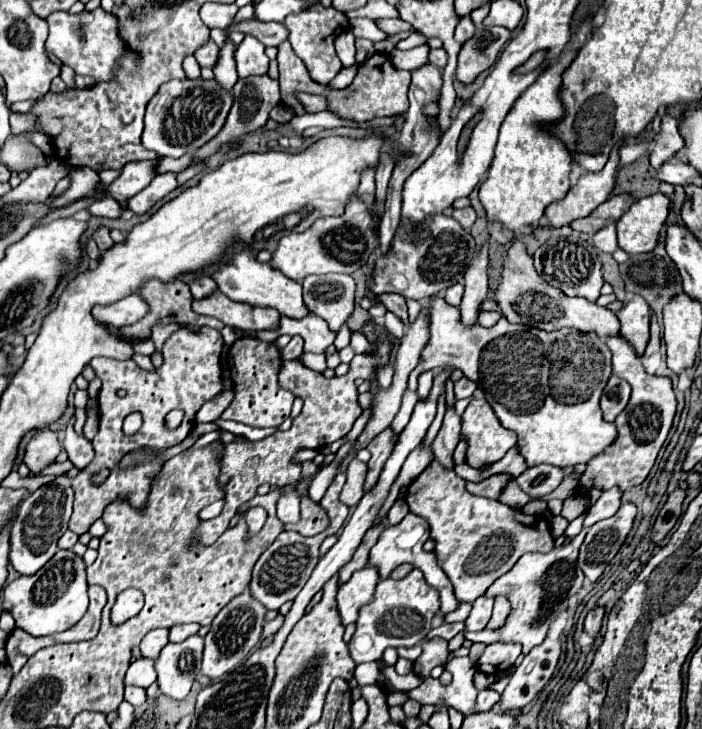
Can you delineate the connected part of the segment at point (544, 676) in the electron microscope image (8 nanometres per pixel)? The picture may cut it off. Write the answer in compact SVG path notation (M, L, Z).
M545 639L529 651L501 695L503 709L521 709L531 703L553 677L561 653L561 639Z

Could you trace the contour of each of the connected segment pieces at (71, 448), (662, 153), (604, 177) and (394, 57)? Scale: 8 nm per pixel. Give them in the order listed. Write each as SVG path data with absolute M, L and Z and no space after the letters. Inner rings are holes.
M71 419L71 423L65 429L65 439L63 439L63 449L69 453L69 461L73 461L73 465L77 469L83 469L85 465L91 463L91 459L95 457L95 451L91 449L91 441L79 437L73 431L73 423L75 419Z
M663 117L663 123L661 123L661 133L659 133L659 139L657 139L657 145L649 157L651 165L655 169L659 169L659 165L663 165L663 161L669 161L681 147L685 145L683 137L679 135L679 127L677 127L677 119L673 117Z
M615 145L603 171L583 173L579 177L577 185L573 185L569 189L565 199L557 201L555 205L549 205L549 209L545 211L549 225L559 229L563 225L569 225L575 219L583 219L583 217L591 215L595 211L595 207L599 207L613 191L617 165L619 165L619 147Z
M422 45L406 51L394 49L390 54L390 59L398 69L412 71L428 62L429 50L428 45Z

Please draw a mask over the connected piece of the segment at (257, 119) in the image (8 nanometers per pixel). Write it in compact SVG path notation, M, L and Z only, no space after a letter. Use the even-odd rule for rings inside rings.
M259 75L259 77L245 77L245 79L239 79L237 85L233 87L233 107L231 107L231 113L227 117L227 123L223 125L223 129L219 131L219 135L215 139L211 139L207 145L203 145L195 155L197 159L207 159L211 157L213 153L217 153L221 149L221 145L231 145L235 147L241 137L249 131L257 131L261 129L267 119L269 119L269 111L279 103L279 81L271 79L269 75Z

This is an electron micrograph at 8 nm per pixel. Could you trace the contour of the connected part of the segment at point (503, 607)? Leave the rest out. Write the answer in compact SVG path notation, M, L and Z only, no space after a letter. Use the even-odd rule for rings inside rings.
M495 597L493 615L491 615L491 619L489 619L487 627L489 627L489 629L497 629L497 627L501 627L501 625L505 623L505 619L507 619L509 611L511 611L511 605L509 605L507 597Z

